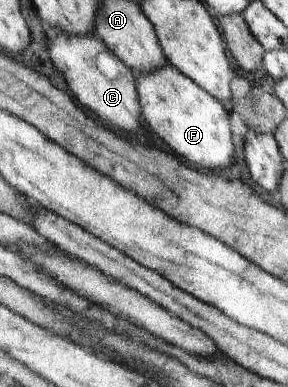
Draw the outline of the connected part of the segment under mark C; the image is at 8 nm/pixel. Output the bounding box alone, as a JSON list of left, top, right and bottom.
[47,28,142,131]

